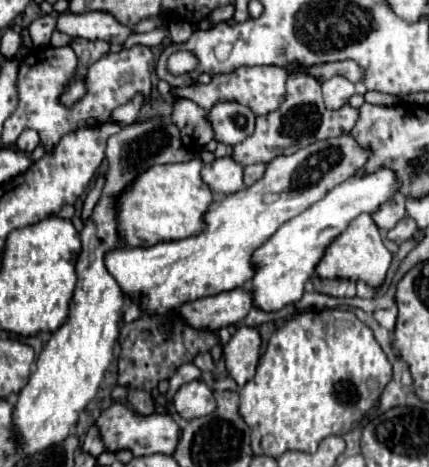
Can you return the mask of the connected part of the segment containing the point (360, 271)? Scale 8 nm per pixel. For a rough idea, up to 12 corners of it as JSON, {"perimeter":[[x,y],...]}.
{"perimeter":[[371,214],[357,216],[315,266],[319,278],[379,288],[391,252]]}

